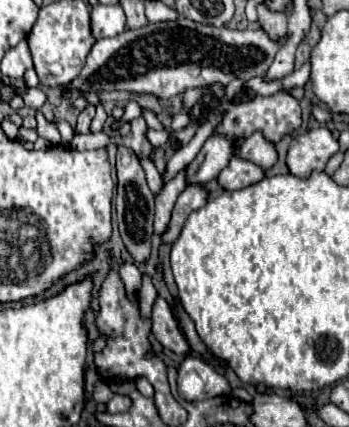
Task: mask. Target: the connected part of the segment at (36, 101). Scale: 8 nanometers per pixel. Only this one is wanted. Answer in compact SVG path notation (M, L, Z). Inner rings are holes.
M24 87L23 89L23 101L25 101L25 105L27 107L31 107L31 109L39 109L45 101L47 101L47 95L39 89L39 87L35 87L35 89L31 89L31 87Z

